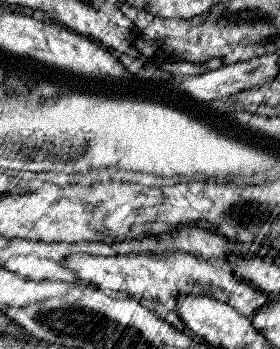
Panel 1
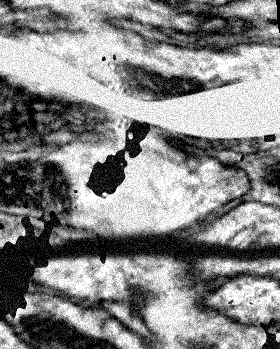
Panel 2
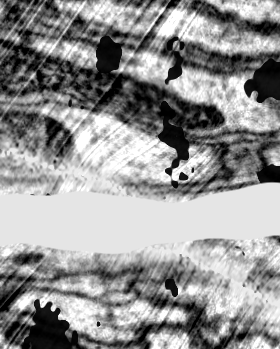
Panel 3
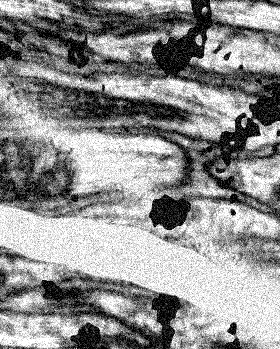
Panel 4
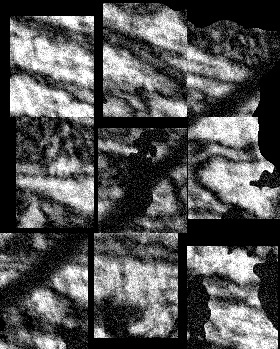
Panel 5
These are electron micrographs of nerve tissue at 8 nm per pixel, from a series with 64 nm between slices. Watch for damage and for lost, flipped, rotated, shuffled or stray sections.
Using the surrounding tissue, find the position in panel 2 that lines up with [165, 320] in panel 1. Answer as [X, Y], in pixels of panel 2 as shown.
[138, 327]

